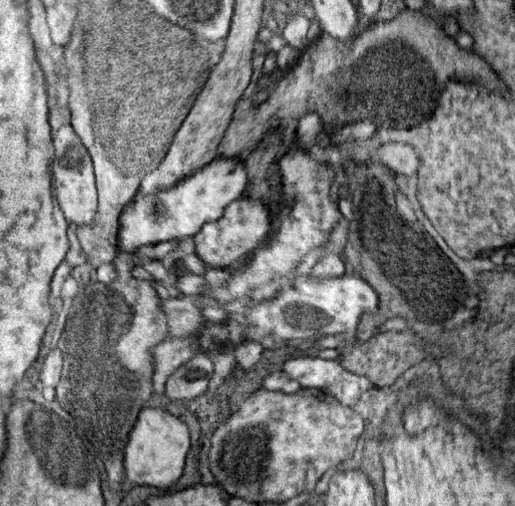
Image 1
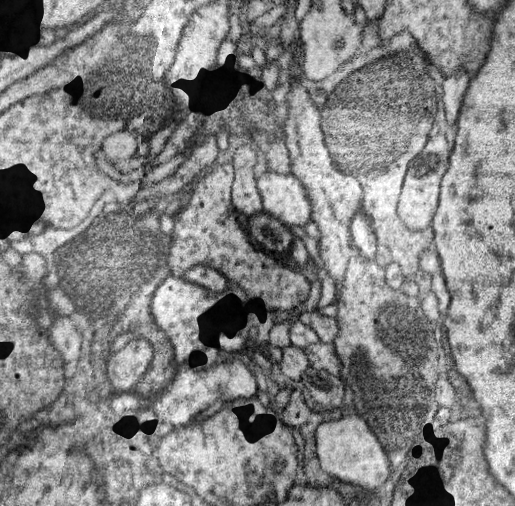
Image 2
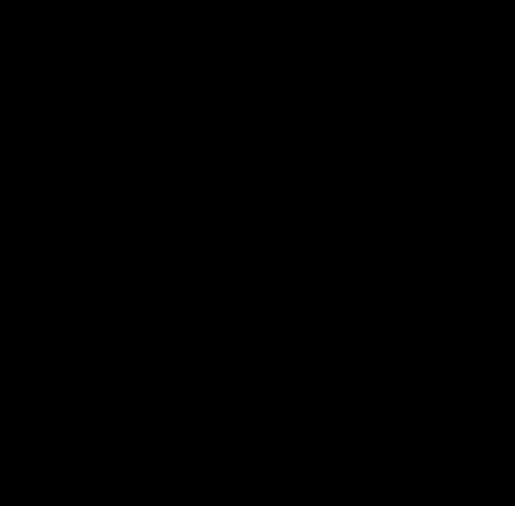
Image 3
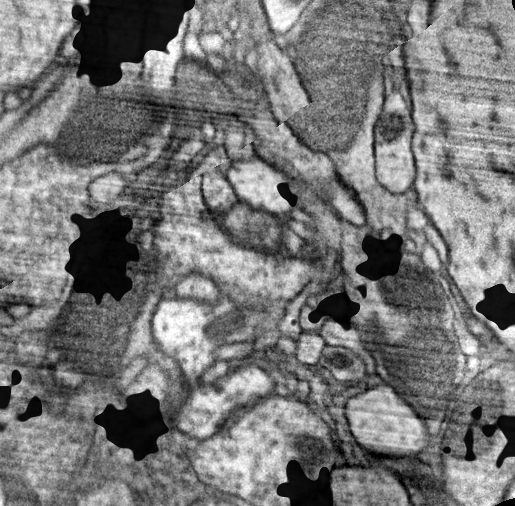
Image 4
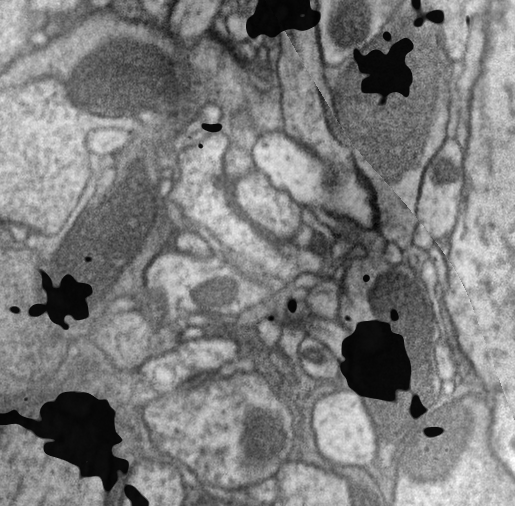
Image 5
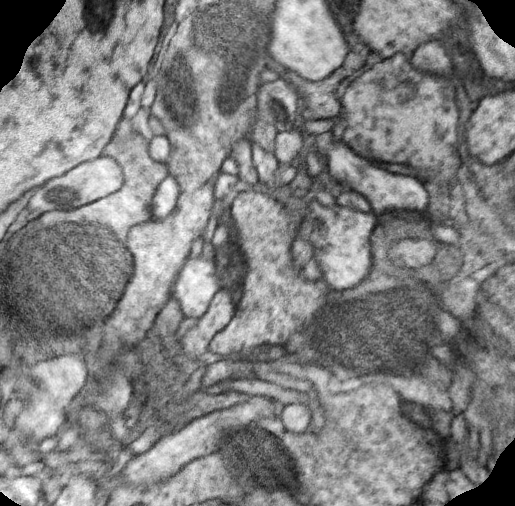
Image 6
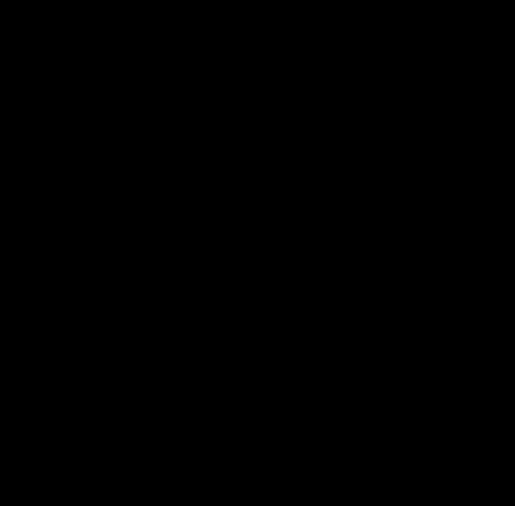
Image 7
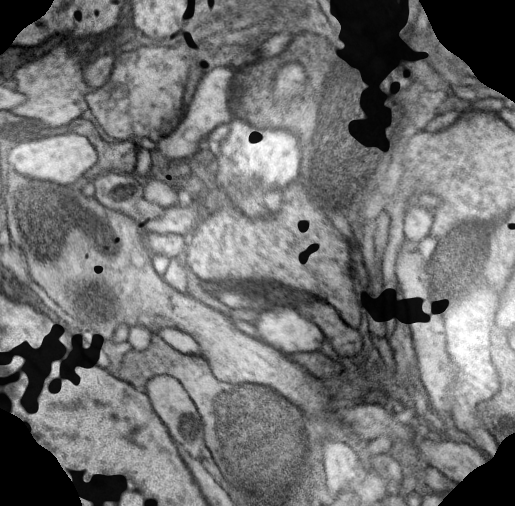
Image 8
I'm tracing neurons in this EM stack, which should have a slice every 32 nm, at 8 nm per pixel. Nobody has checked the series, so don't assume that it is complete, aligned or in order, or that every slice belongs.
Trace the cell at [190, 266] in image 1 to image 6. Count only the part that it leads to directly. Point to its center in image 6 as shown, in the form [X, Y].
[221, 237]

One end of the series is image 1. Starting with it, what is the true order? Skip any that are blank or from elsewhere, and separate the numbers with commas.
1, 5, 4, 2, 6, 8

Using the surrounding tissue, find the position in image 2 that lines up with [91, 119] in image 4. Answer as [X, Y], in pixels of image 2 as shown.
[120, 71]

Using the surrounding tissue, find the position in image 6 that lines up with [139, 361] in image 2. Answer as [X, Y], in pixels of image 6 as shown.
[403, 247]

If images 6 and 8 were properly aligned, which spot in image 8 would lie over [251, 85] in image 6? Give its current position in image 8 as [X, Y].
[96, 207]

